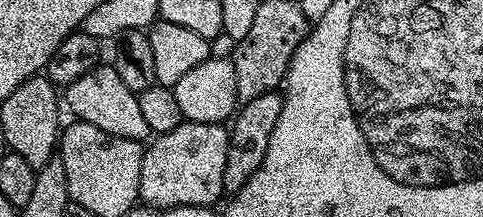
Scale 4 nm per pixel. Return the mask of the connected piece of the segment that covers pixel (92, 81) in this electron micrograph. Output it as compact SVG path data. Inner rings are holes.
M98 65L94 69L90 69L90 73L82 73L82 77L78 77L78 81L63 88L63 106L67 110L69 107L76 114L73 116L79 122L98 125L98 129L102 129L102 133L110 133L114 137L147 140L150 132L136 100L137 92L126 89L126 84L122 82L122 77L118 77L115 66L104 66Z

